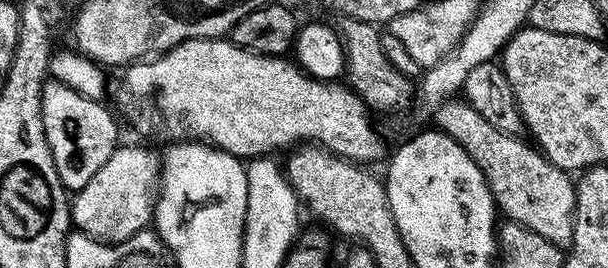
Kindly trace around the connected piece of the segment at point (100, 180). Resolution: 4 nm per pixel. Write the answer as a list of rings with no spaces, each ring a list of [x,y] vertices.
[[[122,144],[95,171],[87,187],[76,190],[71,197],[71,221],[80,232],[97,241],[116,243],[133,237],[141,229],[150,228],[157,204],[161,180],[162,158],[141,145]]]

